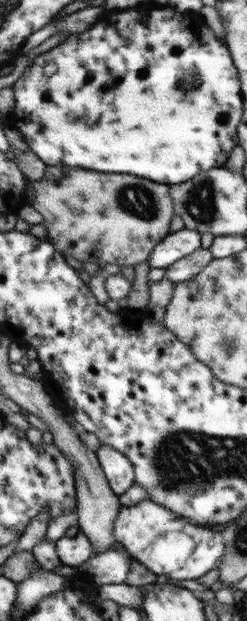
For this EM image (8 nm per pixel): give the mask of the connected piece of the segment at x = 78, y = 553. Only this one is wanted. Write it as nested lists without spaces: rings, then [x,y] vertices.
[[[77,524],[69,526],[55,544],[59,559],[73,569],[93,557],[91,542]]]

